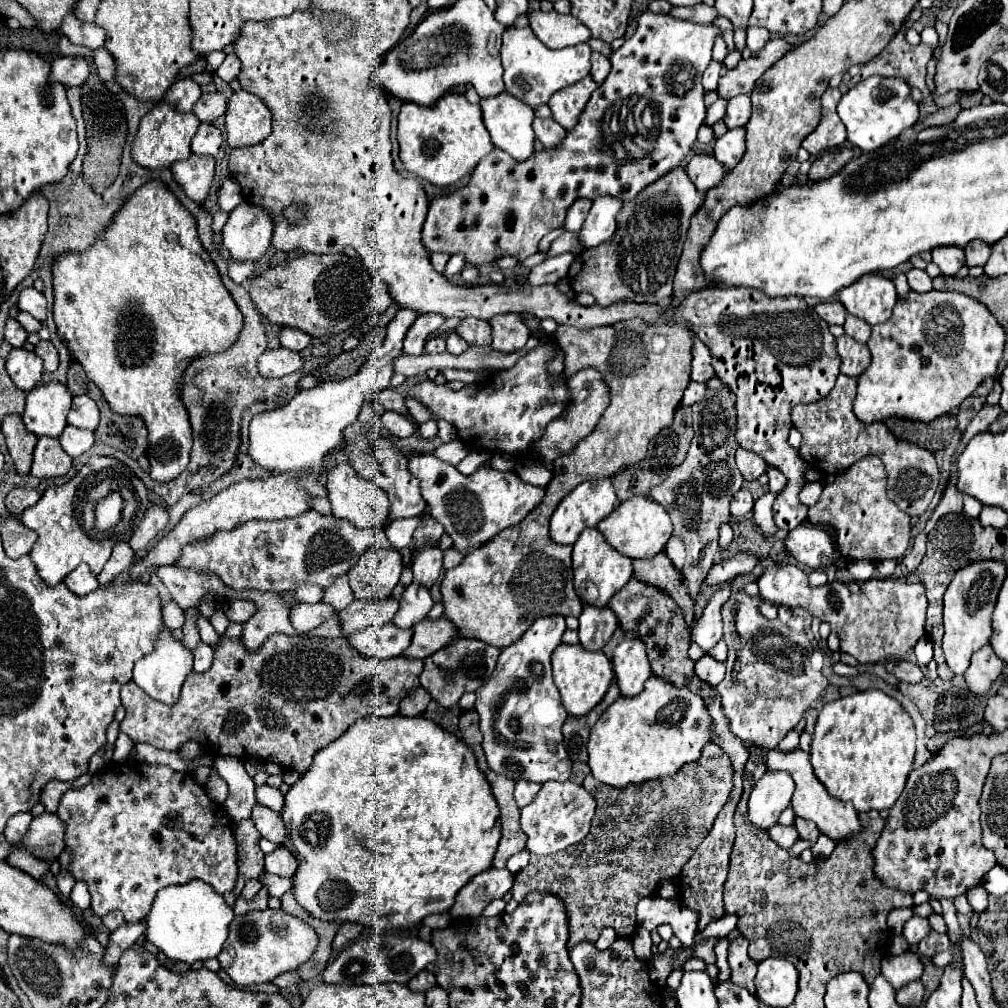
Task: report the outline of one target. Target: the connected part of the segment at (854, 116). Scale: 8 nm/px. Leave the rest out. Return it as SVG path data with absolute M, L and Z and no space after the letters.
M869 76L843 94L837 112L847 128L847 140L865 152L873 152L895 140L905 128L911 128L919 118L919 108L911 98L911 86L903 78Z

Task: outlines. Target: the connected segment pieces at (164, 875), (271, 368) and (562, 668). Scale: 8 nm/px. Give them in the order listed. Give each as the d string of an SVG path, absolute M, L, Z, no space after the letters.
M125 760L121 764L111 762L105 768L97 770L91 776L91 782L83 788L75 788L75 790L67 790L61 796L59 808L57 808L57 816L61 818L61 822L65 822L65 848L71 852L71 862L69 862L69 872L75 876L75 880L81 880L89 886L89 894L91 894L91 910L97 916L105 916L111 910L121 910L125 914L127 922L137 922L143 916L147 916L153 898L157 896L157 892L169 884L185 884L189 880L203 880L207 884L213 886L213 890L217 890L219 894L225 894L229 890L235 888L237 882L237 858L235 858L235 838L233 838L233 824L227 818L225 810L221 806L217 806L213 800L207 798L205 788L201 784L195 782L195 778L189 772L175 772L169 766L163 764L145 764L145 762L135 762L135 760Z
M277 348L277 350L265 350L259 358L259 372L267 378L281 378L291 372L297 372L303 368L303 358L295 350Z
M581 644L557 646L551 656L551 664L553 664L553 682L561 694L563 706L573 716L583 716L591 708L595 708L603 700L603 696L613 680L611 660L601 650L599 652L585 652Z

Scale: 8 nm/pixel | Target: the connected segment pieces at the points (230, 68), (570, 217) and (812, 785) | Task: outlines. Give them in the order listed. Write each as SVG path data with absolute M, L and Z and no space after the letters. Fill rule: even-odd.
M227 54L225 60L223 60L223 64L215 70L215 74L217 74L221 80L231 82L231 80L237 78L239 70L241 70L241 62L239 62L239 58L237 58L235 54Z
M577 200L577 202L573 202L573 206L569 208L569 212L567 212L567 216L565 216L563 228L565 228L567 232L577 232L577 230L581 230L581 226L583 226L589 210L591 210L591 204L593 204L591 200Z
M767 750L767 768L769 770L783 770L787 774L791 774L791 778L795 780L795 794L793 794L793 810L797 816L807 818L811 822L817 824L817 828L829 836L831 840L839 842L843 838L855 838L861 832L861 822L859 822L859 814L855 812L853 804L843 804L841 800L833 798L825 786L815 778L811 762L809 762L809 752L803 750L795 750L795 752L779 752L779 750Z

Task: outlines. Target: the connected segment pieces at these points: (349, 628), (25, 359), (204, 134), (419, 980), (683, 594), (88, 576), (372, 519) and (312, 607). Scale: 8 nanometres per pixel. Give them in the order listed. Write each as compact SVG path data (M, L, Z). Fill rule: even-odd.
M389 596L389 600L381 600L381 602L353 600L349 604L349 608L337 612L337 618L341 624L341 632L347 638L349 634L363 630L367 626L391 622L397 610L399 610L399 602L393 596Z
M13 348L5 362L7 374L17 384L17 388L29 392L33 390L43 374L43 362L35 352L27 352L25 348Z
M201 124L191 140L191 152L197 156L217 156L221 142L221 132L213 124Z
M423 970L423 972L417 974L417 978L413 978L407 986L409 986L409 990L413 990L413 992L427 992L427 990L431 990L433 986L437 986L437 980L435 980L435 976L433 976L431 972Z
M665 552L657 554L655 558L649 560L633 560L633 576L643 582L649 584L665 594L669 594L677 606L683 610L685 616L685 626L691 630L693 628L693 600L689 598L687 586L683 584L681 574L673 568L671 560L665 556Z
M79 564L63 582L65 582L65 584L69 586L69 590L71 590L73 594L77 594L77 596L85 596L85 594L89 594L89 592L93 592L93 590L99 588L97 576L89 570L87 564Z
M335 466L333 470L329 470L325 486L329 490L333 516L351 522L355 528L383 530L387 526L389 508L391 508L391 502L389 502L387 494L381 488L377 488L369 478L359 476L351 466Z
M315 602L315 604L297 604L291 610L291 624L299 634L305 634L319 624L323 624L331 614L335 614L335 608L325 602Z

